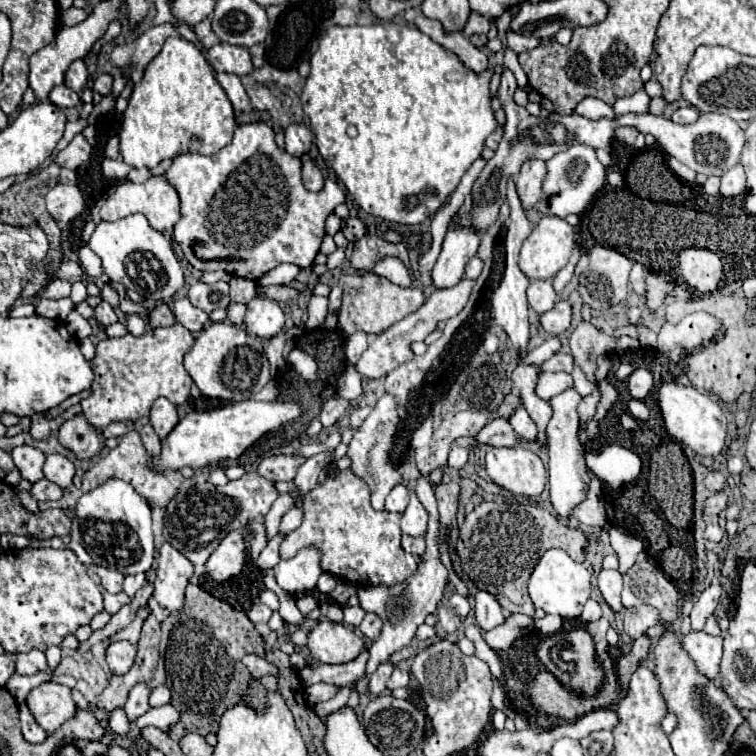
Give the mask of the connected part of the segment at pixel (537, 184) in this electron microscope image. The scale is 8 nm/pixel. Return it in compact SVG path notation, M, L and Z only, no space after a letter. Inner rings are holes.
M529 159L523 163L519 175L513 177L513 181L517 185L517 193L519 193L525 209L533 207L541 199L541 185L543 185L545 175L547 175L545 161Z

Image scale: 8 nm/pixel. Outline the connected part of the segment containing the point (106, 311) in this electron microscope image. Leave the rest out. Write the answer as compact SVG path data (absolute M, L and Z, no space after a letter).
M101 301L101 303L95 307L95 317L97 317L97 321L101 321L103 325L111 325L111 323L117 321L117 315L115 315L113 307L109 307L109 303L105 303L105 301Z

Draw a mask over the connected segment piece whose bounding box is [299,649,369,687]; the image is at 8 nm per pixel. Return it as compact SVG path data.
M363 649L363 653L343 665L319 665L317 669L301 669L299 671L299 679L303 685L313 685L319 681L325 681L329 685L337 685L337 687L349 687L355 685L359 679L363 679L365 675L365 665L369 659L369 651Z

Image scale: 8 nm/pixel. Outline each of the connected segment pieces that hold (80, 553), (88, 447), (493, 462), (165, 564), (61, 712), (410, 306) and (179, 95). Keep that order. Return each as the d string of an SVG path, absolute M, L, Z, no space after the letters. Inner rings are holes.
M109 479L97 489L85 493L77 503L77 519L71 527L71 545L83 565L103 565L123 575L145 573L155 561L155 541L151 527L151 507L135 493L135 489L121 481ZM75 525L79 529L75 529Z
M81 415L65 421L57 433L57 439L65 449L73 451L77 459L97 457L103 447L103 439L97 429L91 427Z
M489 447L485 469L493 483L527 497L541 495L549 477L543 461L525 447Z
M163 543L157 559L157 577L155 577L155 599L169 613L177 613L183 609L185 587L193 575L193 565L185 555L181 555L169 543Z
M41 683L31 689L27 695L27 705L47 735L53 735L77 711L71 697L71 687L59 683Z
M357 273L357 275L341 275L339 287L343 289L343 305L339 313L339 329L345 335L353 331L367 331L367 333L381 333L393 323L401 321L409 313L417 311L425 301L425 295L419 287L397 287L389 279L373 275L373 273Z
M169 37L161 53L145 67L143 79L133 87L127 111L123 113L121 127L121 155L123 161L135 169L155 169L163 159L175 159L181 153L213 155L231 143L237 127L233 107L217 83L215 71L205 61L203 53L183 37Z

